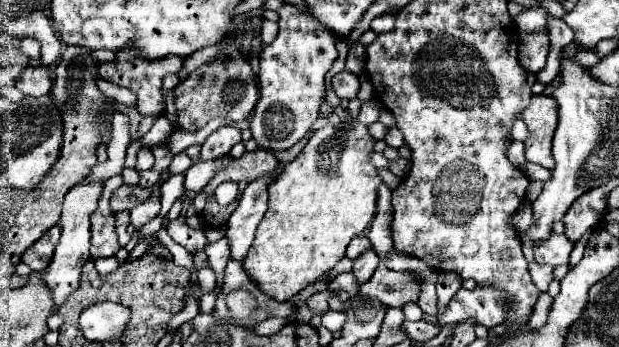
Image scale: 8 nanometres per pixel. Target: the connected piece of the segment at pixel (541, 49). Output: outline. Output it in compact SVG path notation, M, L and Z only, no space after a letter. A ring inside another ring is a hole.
M526 34L520 37L518 62L528 70L538 74L546 66L550 41L547 34Z

